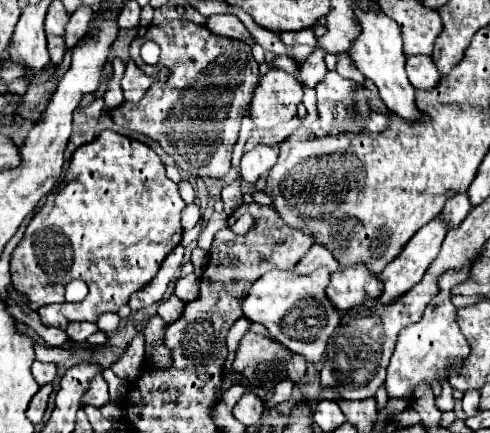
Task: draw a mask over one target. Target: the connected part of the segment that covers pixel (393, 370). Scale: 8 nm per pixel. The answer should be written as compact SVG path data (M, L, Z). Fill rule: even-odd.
M465 265L463 269L453 269L453 271L443 273L439 277L441 291L427 305L427 309L423 313L423 319L415 325L405 327L399 333L395 353L393 353L389 369L387 369L387 383L385 385L387 385L389 397L397 397L397 399L405 397L405 395L415 391L419 381L425 381L425 383L431 385L437 375L439 375L439 381L443 381L443 375L451 367L459 369L461 359L467 357L471 347L467 345L467 339L463 337L463 333L457 325L457 317L455 317L457 307L451 303L451 297L453 297L453 289L457 285L465 283L469 277L471 277L471 265Z

